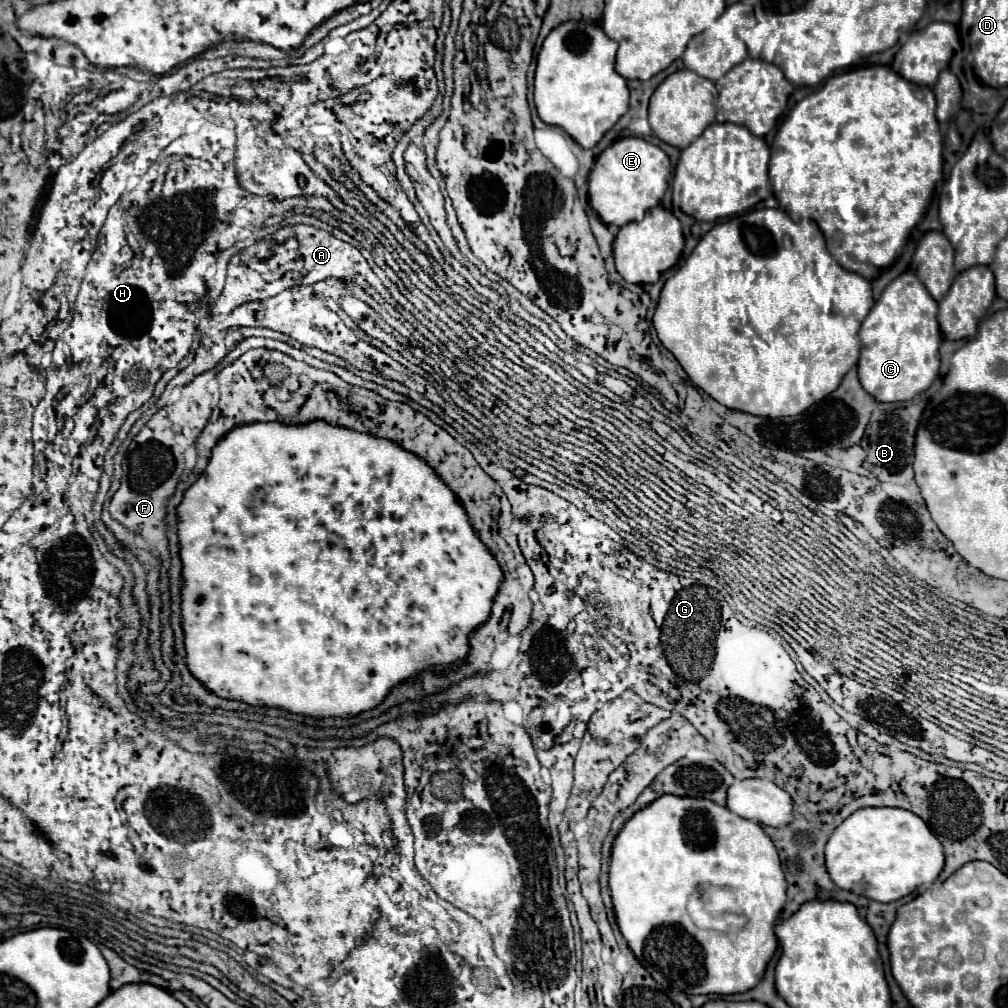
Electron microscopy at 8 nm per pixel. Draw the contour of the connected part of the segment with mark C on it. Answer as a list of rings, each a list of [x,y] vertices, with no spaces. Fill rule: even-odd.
[[[905,271],[885,287],[859,329],[863,347],[857,373],[861,387],[869,395],[881,403],[909,401],[931,387],[939,373],[941,331],[935,319],[937,313],[939,301],[927,293],[915,273]]]

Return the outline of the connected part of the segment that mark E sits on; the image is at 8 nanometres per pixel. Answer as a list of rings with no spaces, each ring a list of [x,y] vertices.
[[[623,137],[607,147],[595,161],[589,175],[589,205],[607,225],[623,227],[631,221],[641,221],[645,211],[661,203],[669,175],[671,163],[663,149],[639,137]]]

